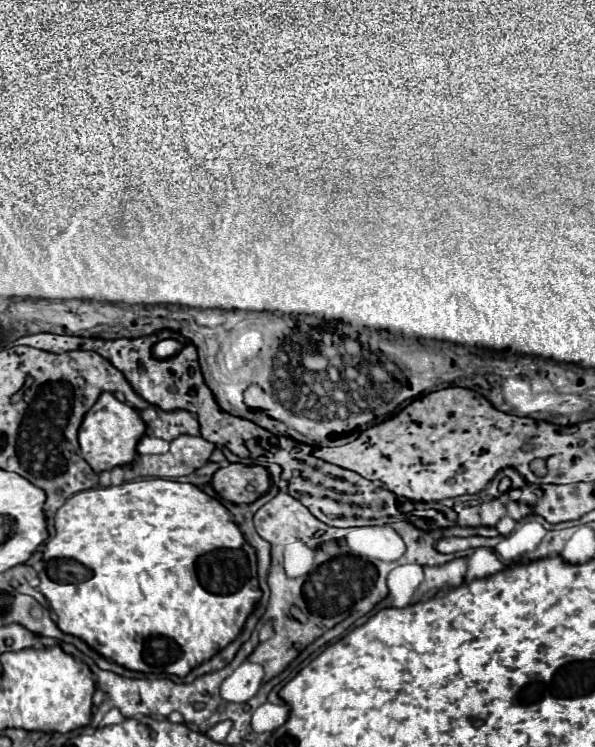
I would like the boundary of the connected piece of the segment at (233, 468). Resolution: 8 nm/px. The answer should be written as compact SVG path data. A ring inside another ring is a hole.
M228 464L214 474L212 488L232 504L252 504L270 490L270 474L262 466Z

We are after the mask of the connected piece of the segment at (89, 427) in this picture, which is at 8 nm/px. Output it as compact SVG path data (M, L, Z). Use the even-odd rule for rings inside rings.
M104 392L98 402L92 406L92 410L84 416L84 422L80 426L78 442L82 448L82 458L92 466L94 472L112 470L116 466L126 466L136 458L136 444L144 436L146 424L140 418L138 410L130 408L128 404L114 398L114 394Z

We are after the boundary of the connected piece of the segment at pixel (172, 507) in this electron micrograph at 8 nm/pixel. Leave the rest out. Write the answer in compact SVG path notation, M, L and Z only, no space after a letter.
M150 478L150 480L122 482L120 486L84 490L84 492L74 494L70 500L64 502L64 506L58 508L54 528L56 528L56 536L44 546L44 554L42 554L44 572L40 574L38 590L46 596L52 610L56 612L58 616L56 624L64 634L84 640L100 656L128 670L144 672L144 674L166 672L166 674L174 674L180 678L186 676L192 668L196 668L198 664L210 660L214 654L224 650L240 634L246 618L252 614L254 606L262 598L262 592L258 588L258 576L256 576L254 548L244 540L230 512L216 498L210 498L194 484L182 484L182 482L166 480L166 478Z

